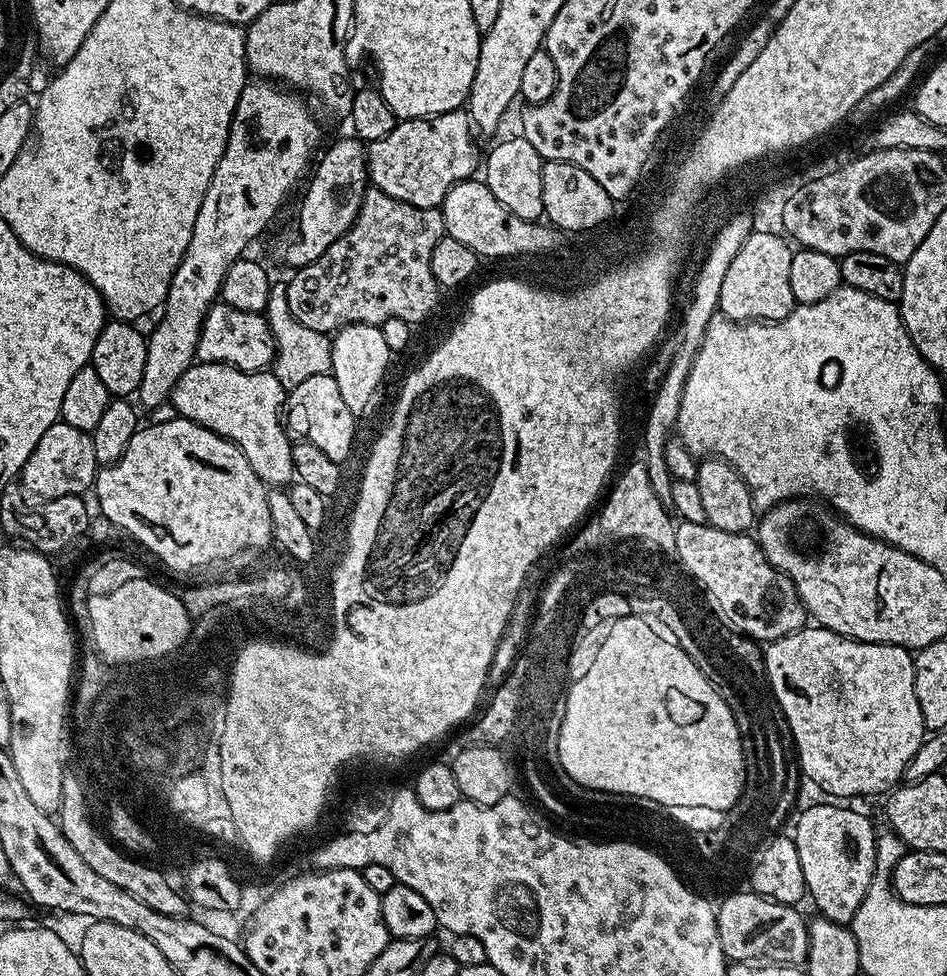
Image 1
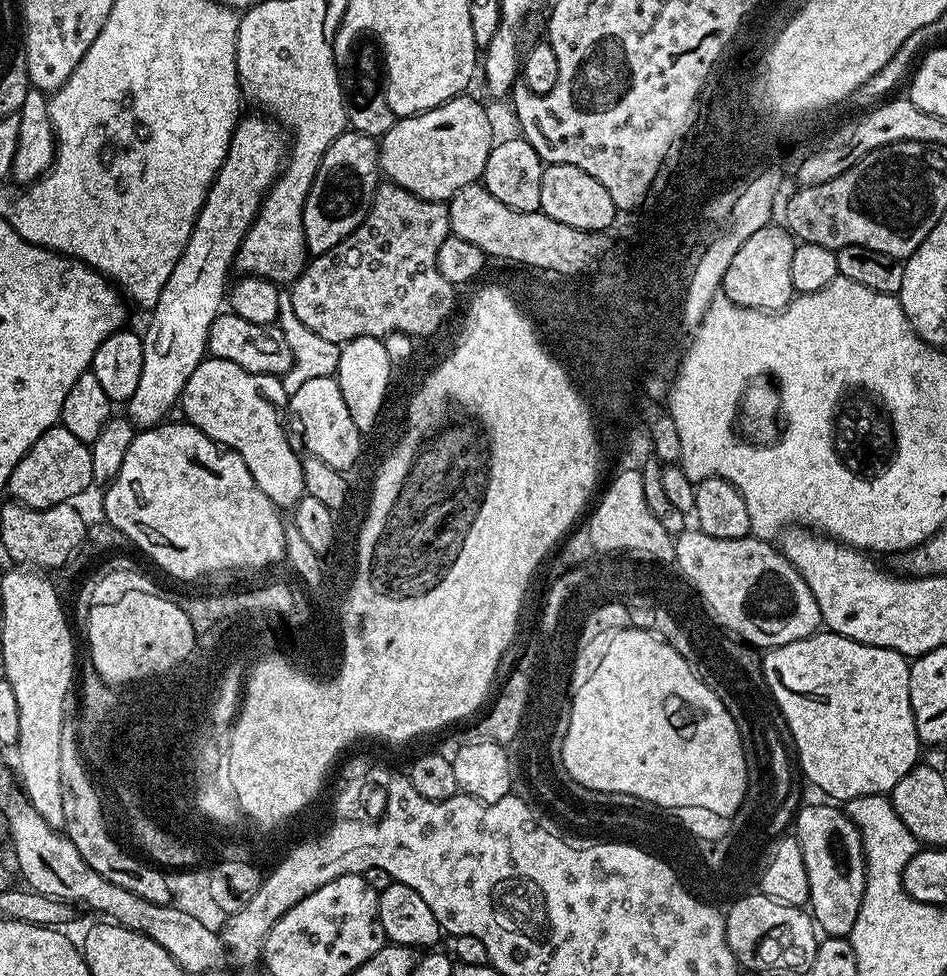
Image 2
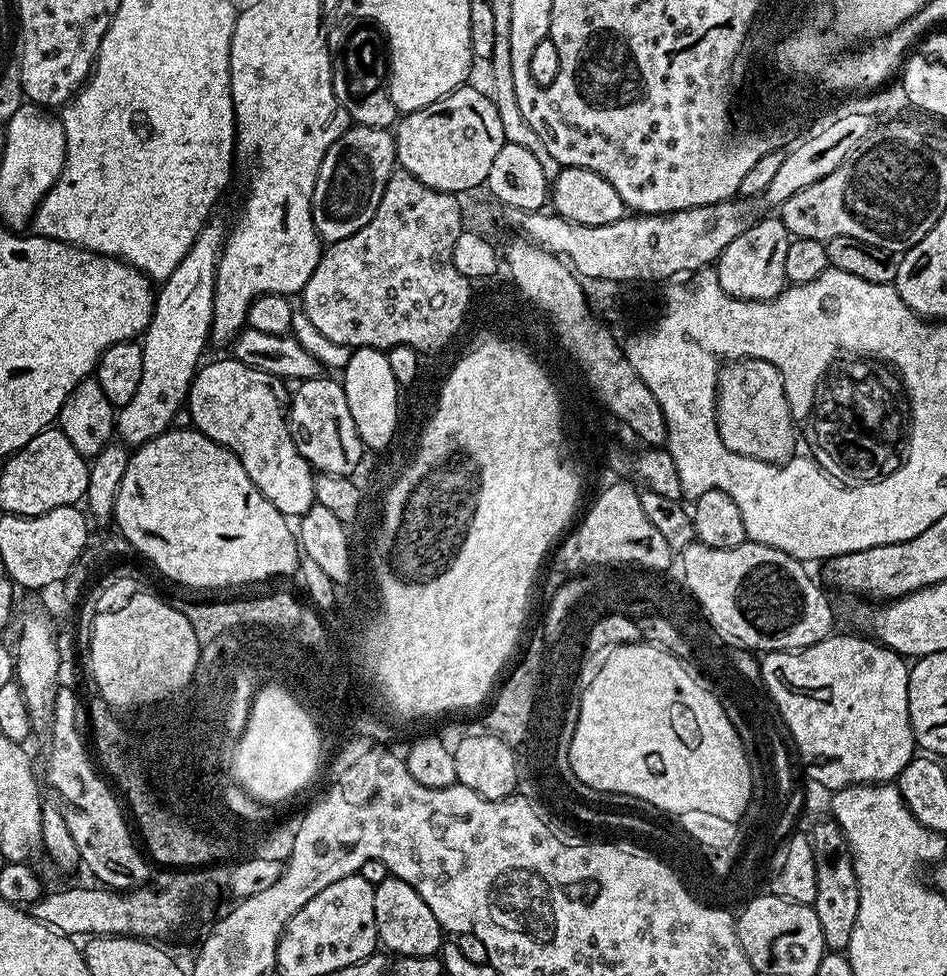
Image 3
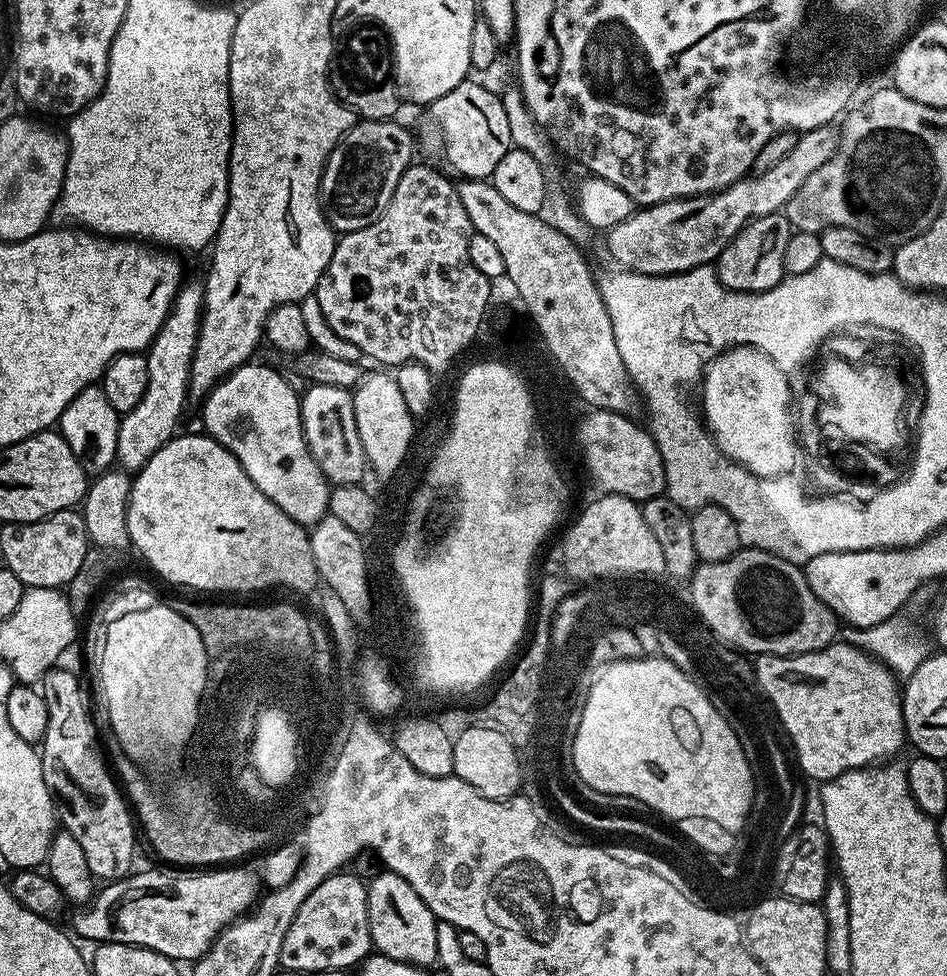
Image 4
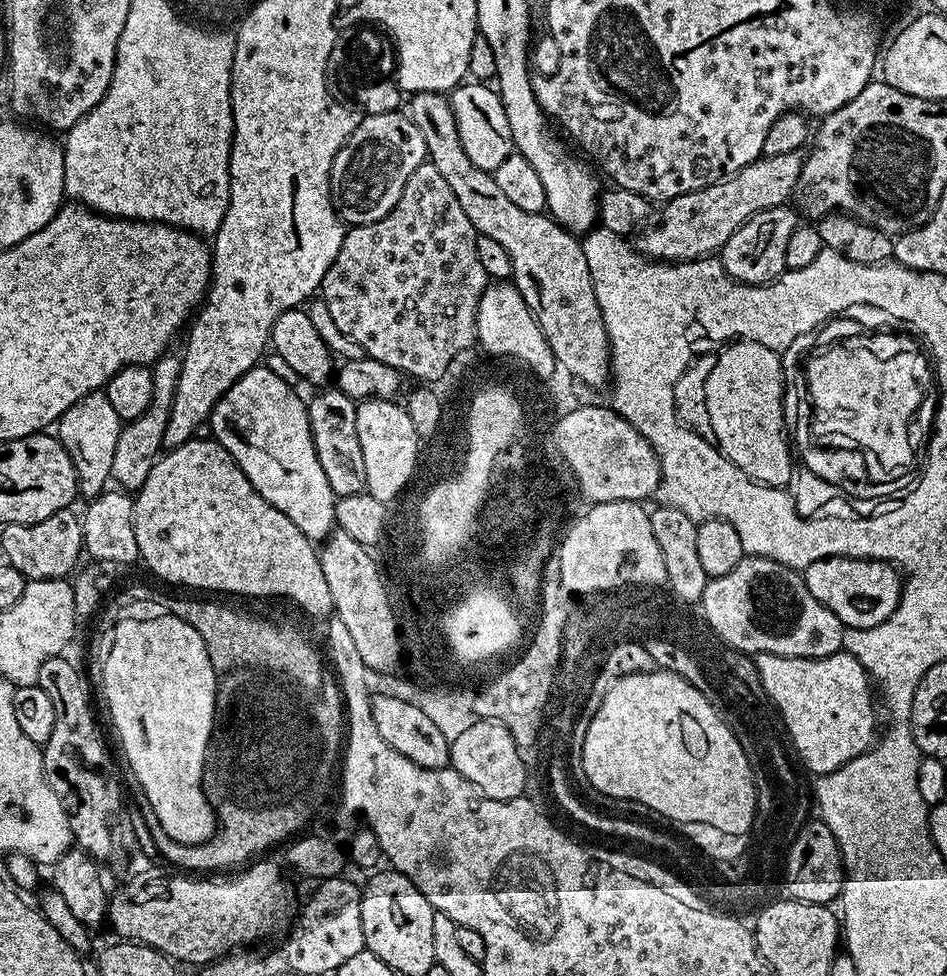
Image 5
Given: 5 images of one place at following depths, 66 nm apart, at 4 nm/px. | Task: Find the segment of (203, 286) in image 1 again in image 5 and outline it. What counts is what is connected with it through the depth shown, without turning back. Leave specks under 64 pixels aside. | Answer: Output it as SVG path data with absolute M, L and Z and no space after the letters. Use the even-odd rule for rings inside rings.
M165 354L151 365L152 381L154 390L150 398L150 406L138 418L127 421L121 427L118 434L118 443L114 449L114 466L112 467L112 480L115 481L123 491L129 494L139 492L146 478L150 478L150 470L162 455L165 447L164 435L170 418L170 410L176 393L176 383L180 373L180 356Z

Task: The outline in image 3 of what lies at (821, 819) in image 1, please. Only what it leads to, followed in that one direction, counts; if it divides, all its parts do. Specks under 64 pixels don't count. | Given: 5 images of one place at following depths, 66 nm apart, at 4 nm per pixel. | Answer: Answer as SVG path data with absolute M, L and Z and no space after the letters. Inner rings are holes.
M825 818L810 828L812 849L816 859L816 895L814 907L818 914L818 926L822 926L825 949L844 952L858 918L858 878L854 874L854 862L846 838L835 820Z

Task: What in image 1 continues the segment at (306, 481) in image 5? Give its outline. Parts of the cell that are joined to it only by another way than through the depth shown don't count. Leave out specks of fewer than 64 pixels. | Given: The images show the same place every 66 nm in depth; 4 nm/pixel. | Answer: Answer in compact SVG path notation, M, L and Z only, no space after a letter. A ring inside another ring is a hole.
M193 363L192 367L178 378L170 397L171 407L176 407L177 417L193 420L201 428L209 428L214 434L234 442L242 450L246 462L258 474L265 486L288 486L293 483L292 445L285 421L282 419L282 409L286 404L286 389L278 382L275 371L243 372L228 364Z

